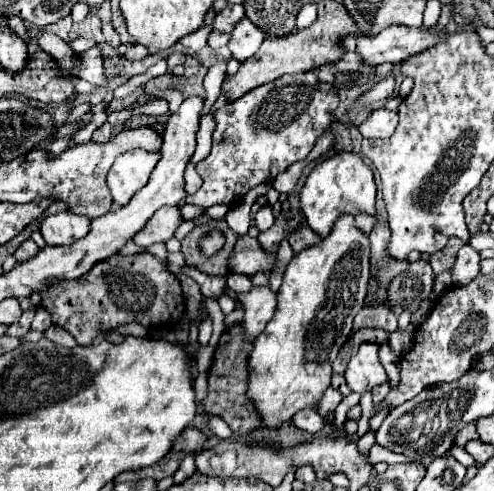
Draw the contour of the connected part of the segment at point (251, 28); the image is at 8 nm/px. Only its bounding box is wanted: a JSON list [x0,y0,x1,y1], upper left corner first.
[228,19,264,61]

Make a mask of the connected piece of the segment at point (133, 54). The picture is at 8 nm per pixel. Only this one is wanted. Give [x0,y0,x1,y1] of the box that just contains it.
[118,45,148,61]

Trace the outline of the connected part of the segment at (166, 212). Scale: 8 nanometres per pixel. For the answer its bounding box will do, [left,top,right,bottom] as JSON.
[132,207,180,249]

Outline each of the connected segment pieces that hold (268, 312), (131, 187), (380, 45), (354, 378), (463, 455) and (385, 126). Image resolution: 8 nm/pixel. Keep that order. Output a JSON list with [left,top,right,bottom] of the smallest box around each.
[[238,287,276,343],[108,149,160,205],[342,25,444,65],[344,343,388,393],[450,445,476,467],[358,107,398,138]]

